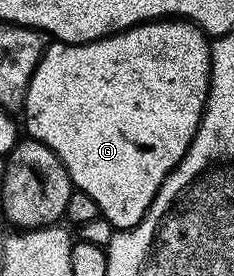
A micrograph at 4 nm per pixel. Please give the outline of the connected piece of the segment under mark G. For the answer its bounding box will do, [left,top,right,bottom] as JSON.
[22,20,212,231]

